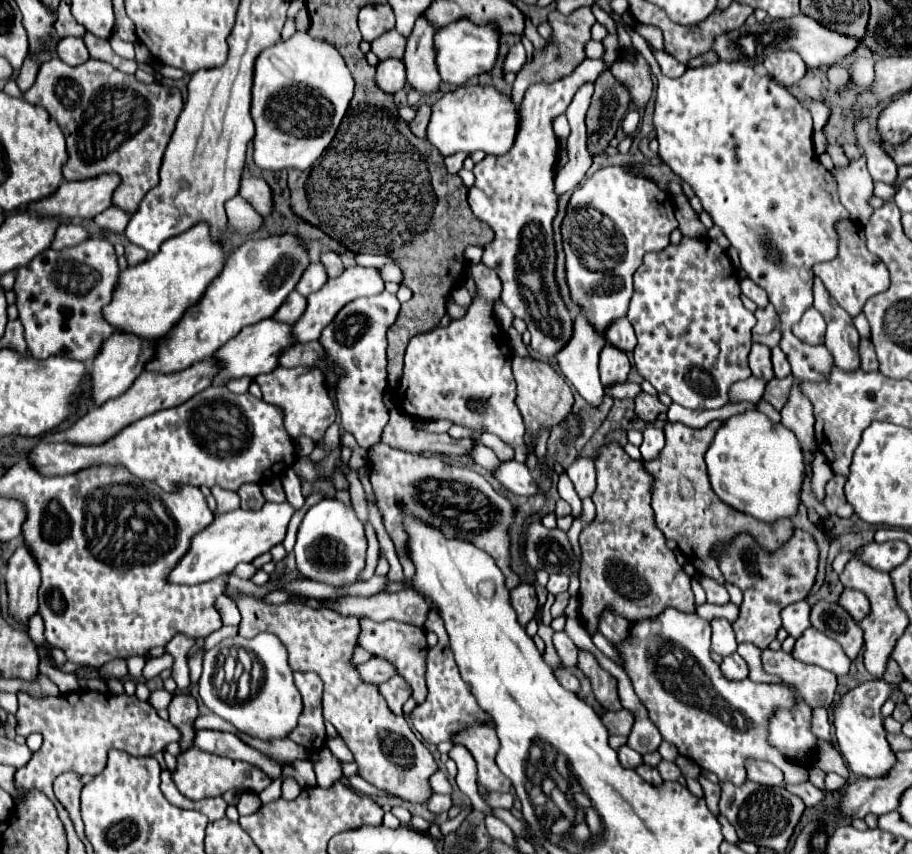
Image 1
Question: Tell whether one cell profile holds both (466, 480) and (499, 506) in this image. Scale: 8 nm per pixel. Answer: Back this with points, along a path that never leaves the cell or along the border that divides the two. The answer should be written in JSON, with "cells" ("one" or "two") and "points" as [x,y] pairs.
{"cells":"one","points":[[486,490],[500,505]]}

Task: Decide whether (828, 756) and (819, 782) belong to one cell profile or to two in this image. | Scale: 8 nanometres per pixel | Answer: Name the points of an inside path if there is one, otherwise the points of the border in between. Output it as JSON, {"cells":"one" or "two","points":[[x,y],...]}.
{"cells":"two","points":[[813,764],[815,765],[815,767],[818,767],[819,769],[825,771],[826,774]]}

